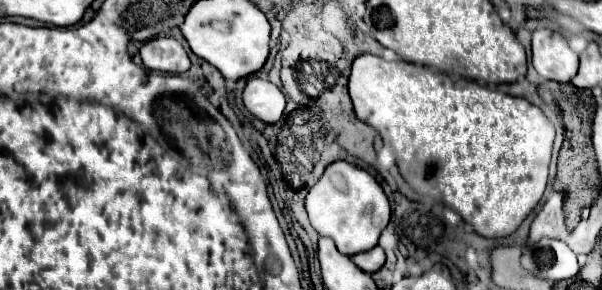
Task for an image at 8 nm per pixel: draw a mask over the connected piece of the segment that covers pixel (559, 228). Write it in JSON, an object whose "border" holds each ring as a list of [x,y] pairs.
{"border":[[[553,192],[547,202],[543,204],[541,212],[535,216],[529,232],[529,242],[549,236],[549,238],[561,238],[565,234],[565,222],[563,222],[563,196],[559,192]]]}

